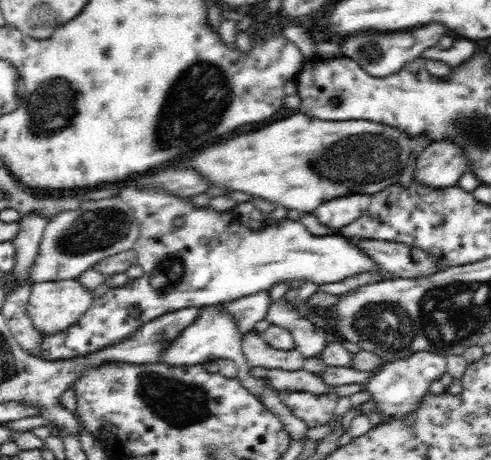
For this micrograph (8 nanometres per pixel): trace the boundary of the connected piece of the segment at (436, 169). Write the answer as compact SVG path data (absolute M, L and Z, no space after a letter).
M436 140L417 158L414 179L436 188L454 186L469 170L470 157L454 140Z

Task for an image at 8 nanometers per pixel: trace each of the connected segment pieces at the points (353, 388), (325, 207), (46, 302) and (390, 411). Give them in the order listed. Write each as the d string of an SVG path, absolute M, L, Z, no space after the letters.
M279 368L267 369L266 376L262 379L268 379L271 385L277 390L291 390L308 392L311 395L324 395L324 394L356 394L362 390L360 384L344 384L338 388L329 388L324 384L324 381L319 375L302 370L282 370Z
M348 194L320 203L312 213L322 225L340 230L358 220L370 208L371 202L371 194Z
M78 279L46 281L31 286L26 311L28 311L34 327L40 331L40 334L53 333L78 322L80 316L90 308L93 300L92 291L84 287Z
M419 350L407 357L388 361L376 376L372 376L372 380L365 385L365 388L372 392L373 397L370 400L378 405L378 411L382 411L386 416L398 415L399 417L418 406L421 396L430 388L430 383L440 379L446 372L445 357Z

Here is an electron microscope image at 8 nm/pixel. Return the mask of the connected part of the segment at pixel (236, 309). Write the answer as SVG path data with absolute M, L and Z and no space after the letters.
M266 289L232 302L226 302L224 305L226 305L228 311L234 315L236 323L238 323L238 329L244 334L254 329L256 322L260 322L260 320L266 318L266 314L268 314L272 303L270 289Z

